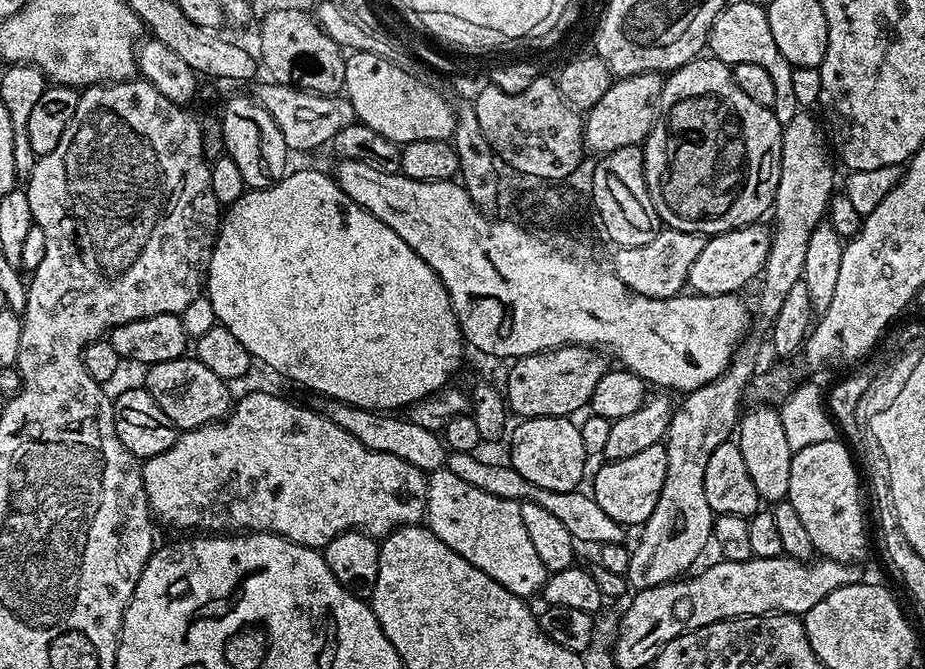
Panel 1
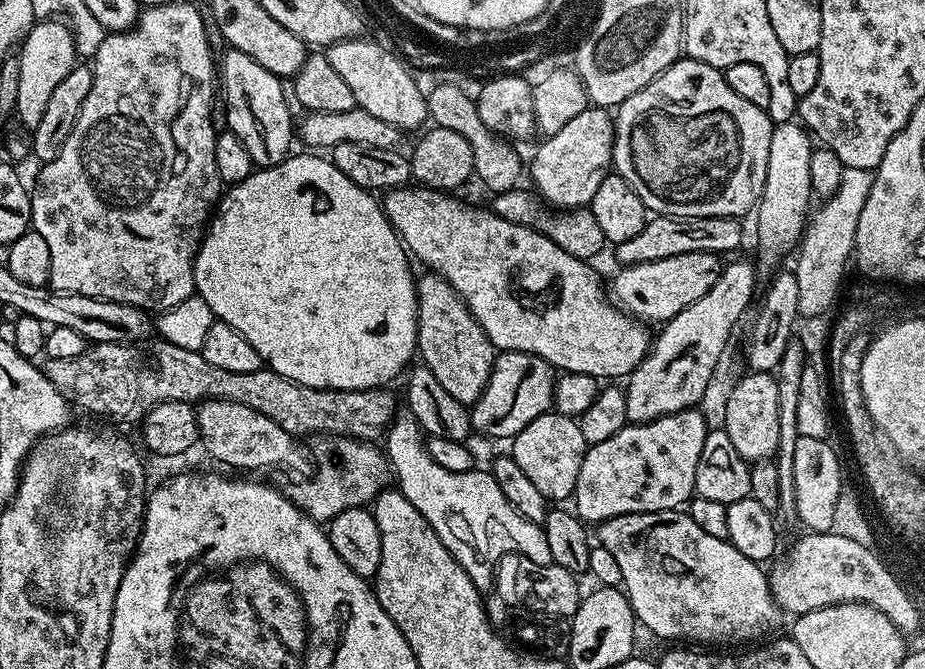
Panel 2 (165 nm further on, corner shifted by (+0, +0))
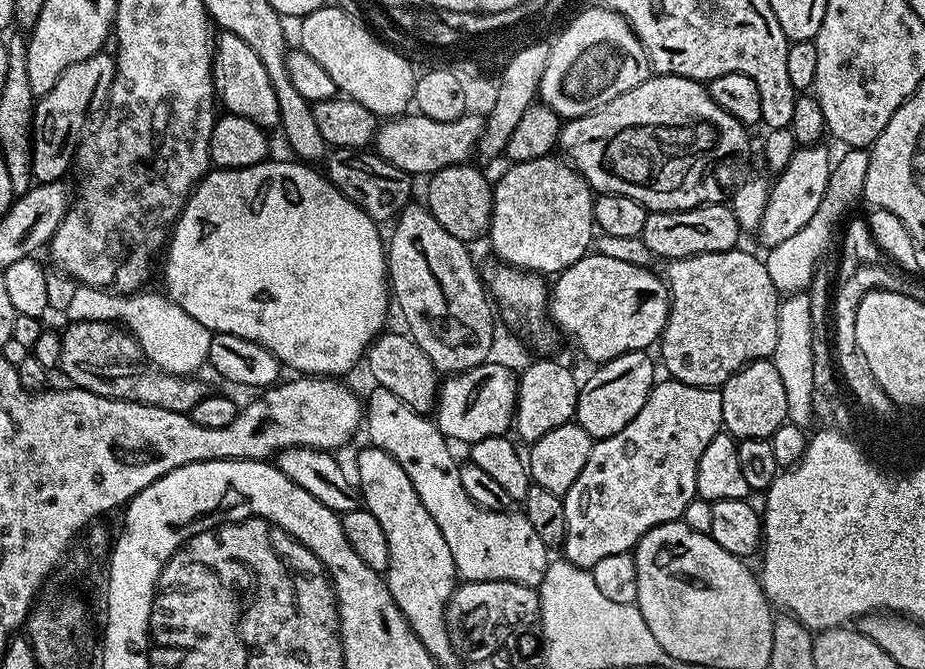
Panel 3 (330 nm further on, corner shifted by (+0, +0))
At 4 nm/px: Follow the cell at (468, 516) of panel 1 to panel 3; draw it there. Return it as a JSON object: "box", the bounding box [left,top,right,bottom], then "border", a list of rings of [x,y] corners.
{"box":[366,386,550,587],"border":[[[379,386],[373,389],[368,400],[366,396],[366,432],[368,428],[368,436],[372,439],[369,441],[386,450],[398,466],[406,470],[406,478],[414,482],[422,506],[430,510],[430,518],[438,522],[438,530],[442,530],[442,538],[446,538],[446,546],[450,546],[457,573],[468,582],[514,580],[539,587],[550,563],[550,548],[538,538],[523,511],[504,512],[508,510],[497,510],[470,498],[466,486],[462,486],[460,464],[452,453],[453,445],[440,432],[435,419],[416,412],[388,389]]]}

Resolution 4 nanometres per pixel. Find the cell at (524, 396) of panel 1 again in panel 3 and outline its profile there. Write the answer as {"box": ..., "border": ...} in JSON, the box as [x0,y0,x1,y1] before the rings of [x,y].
{"box":[434,362,518,446],"border":[[[491,362],[449,375],[439,385],[434,405],[434,419],[440,432],[449,441],[465,440],[468,446],[482,438],[505,435],[514,424],[517,383],[518,376],[513,369]]]}

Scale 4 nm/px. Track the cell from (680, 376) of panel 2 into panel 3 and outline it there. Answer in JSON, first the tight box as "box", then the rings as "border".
{"box":[758,146,833,249],"border":[[[824,146],[797,147],[786,168],[771,181],[768,189],[766,210],[762,210],[762,222],[758,229],[758,237],[765,249],[778,246],[778,242],[786,242],[790,234],[798,234],[798,230],[802,230],[802,226],[814,218],[818,206],[822,206],[833,163],[833,157],[828,157]]]}

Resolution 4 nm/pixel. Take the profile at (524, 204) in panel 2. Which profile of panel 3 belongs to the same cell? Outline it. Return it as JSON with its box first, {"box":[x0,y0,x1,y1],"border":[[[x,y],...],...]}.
{"box":[426,163,493,244],"border":[[[469,163],[452,164],[442,170],[431,173],[427,181],[426,207],[434,218],[454,238],[470,244],[487,233],[493,212],[493,185],[491,181]]]}

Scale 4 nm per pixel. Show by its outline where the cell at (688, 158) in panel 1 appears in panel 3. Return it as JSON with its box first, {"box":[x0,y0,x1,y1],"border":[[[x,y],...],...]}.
{"box":[558,75,749,212],"border":[[[649,75],[634,90],[618,94],[597,112],[569,119],[560,129],[558,148],[597,193],[613,192],[634,198],[649,212],[685,212],[701,204],[719,204],[720,184],[712,167],[727,156],[748,148],[749,129],[734,114],[726,114],[699,80],[681,76]]]}

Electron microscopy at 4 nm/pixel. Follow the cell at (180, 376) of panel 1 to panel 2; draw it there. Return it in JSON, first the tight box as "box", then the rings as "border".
{"box":[196,400,314,473],"border":[[[205,400],[196,408],[196,421],[200,431],[199,443],[220,464],[229,464],[232,468],[289,468],[292,472],[307,473],[313,467],[314,460],[303,448],[301,441],[292,436],[278,422],[270,422],[266,414],[258,414],[258,410],[250,410],[250,406],[242,406],[229,400]]]}

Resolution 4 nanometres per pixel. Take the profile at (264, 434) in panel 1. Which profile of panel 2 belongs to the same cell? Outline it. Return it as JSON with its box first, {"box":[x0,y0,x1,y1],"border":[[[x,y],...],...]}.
{"box":[290,436,389,522],"border":[[[330,436],[317,439],[316,442],[312,480],[296,484],[290,491],[290,498],[311,520],[330,522],[338,514],[342,514],[342,510],[371,505],[389,487],[388,458],[381,449],[380,452],[376,449],[375,443],[355,440],[349,436]]]}

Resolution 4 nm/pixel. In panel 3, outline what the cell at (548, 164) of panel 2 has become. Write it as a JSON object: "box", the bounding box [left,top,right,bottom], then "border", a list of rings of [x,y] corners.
{"box":[487,154,594,274],"border":[[[549,154],[534,158],[532,161],[522,161],[513,163],[510,168],[506,169],[500,176],[500,181],[495,181],[493,192],[493,212],[492,221],[489,222],[487,239],[492,239],[492,248],[497,252],[499,259],[505,264],[510,264],[514,268],[521,269],[526,272],[539,272],[541,274],[559,274],[566,271],[574,262],[581,260],[583,256],[589,255],[592,244],[592,232],[594,233],[594,221],[592,219],[592,201],[594,199],[594,190],[584,181],[582,173],[576,171],[575,167],[567,159],[561,158],[556,154]]]}

